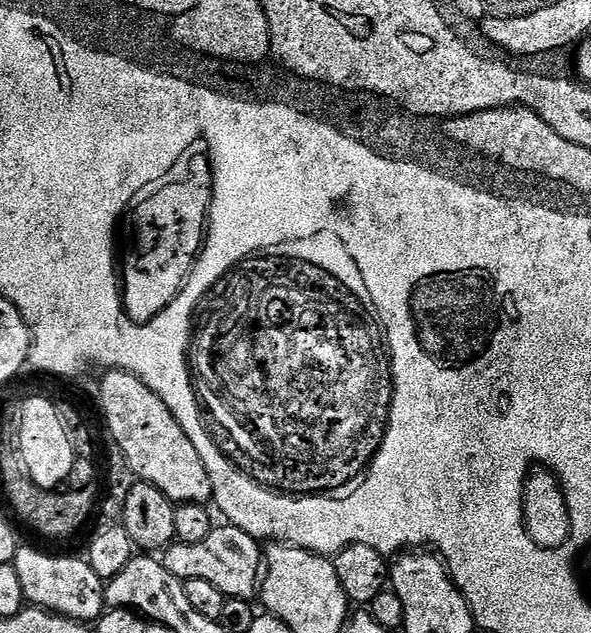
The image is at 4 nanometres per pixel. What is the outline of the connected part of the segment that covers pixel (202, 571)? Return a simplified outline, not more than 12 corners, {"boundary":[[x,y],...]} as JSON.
{"boundary":[[229,524],[200,543],[173,543],[166,567],[226,598],[253,599],[264,550]]}

